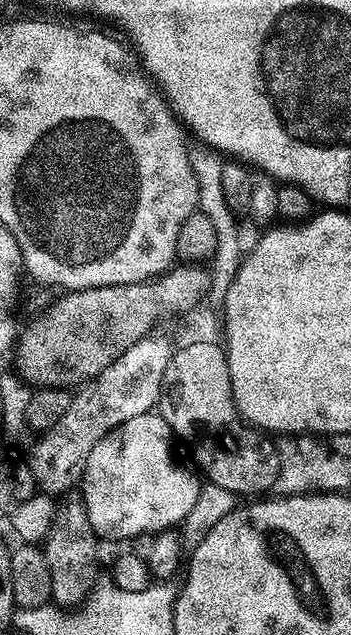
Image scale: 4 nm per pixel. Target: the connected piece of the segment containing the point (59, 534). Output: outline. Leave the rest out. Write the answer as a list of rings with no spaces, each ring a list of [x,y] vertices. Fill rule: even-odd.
[[[79,498],[68,500],[57,508],[54,523],[45,540],[44,552],[50,579],[52,579],[51,600],[62,609],[81,606],[93,592],[96,581],[96,557],[98,555],[98,536],[87,517],[85,505]]]

